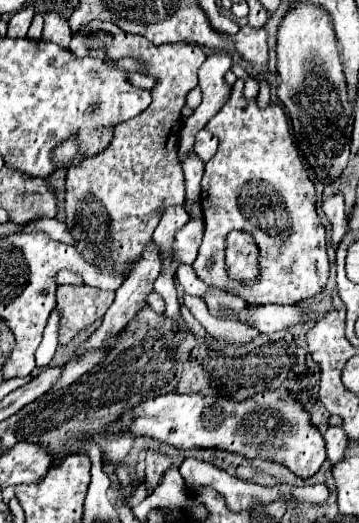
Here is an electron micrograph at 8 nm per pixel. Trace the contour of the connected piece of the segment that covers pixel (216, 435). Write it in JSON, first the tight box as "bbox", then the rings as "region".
{"bbox":[101,390,325,480],"region":[[[265,390],[245,402],[209,398],[201,394],[171,392],[137,404],[101,430],[101,438],[129,432],[171,444],[177,450],[221,448],[247,458],[263,458],[285,464],[301,480],[317,474],[325,458],[325,440],[309,422],[309,414],[287,390]]]}

